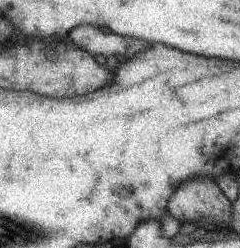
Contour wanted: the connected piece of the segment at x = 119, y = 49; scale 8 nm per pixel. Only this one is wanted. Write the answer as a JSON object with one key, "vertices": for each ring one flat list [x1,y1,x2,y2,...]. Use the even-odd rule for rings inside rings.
{"vertices":[[82,25,82,27,74,29,74,33,68,33,68,37,65,38,67,41,74,41,78,48,83,49,91,56,122,55,128,59,128,57,136,57,138,53,142,53,150,47,150,43,146,43,146,41,128,39,128,37,114,35,114,33,104,33,92,25]]}

